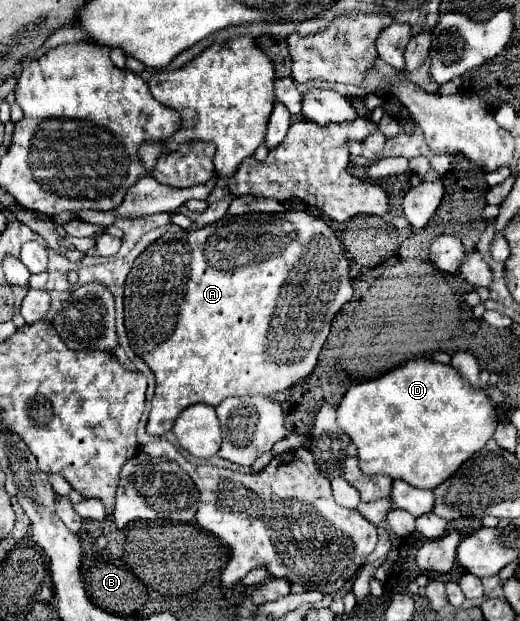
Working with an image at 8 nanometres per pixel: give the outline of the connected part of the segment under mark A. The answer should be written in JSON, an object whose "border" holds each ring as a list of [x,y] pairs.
{"border":[[[284,211],[284,213],[246,213],[246,215],[226,215],[224,219],[220,221],[214,221],[202,229],[196,229],[196,231],[186,231],[186,233],[166,233],[162,235],[160,239],[156,239],[152,245],[148,245],[144,249],[144,253],[138,255],[138,259],[134,261],[134,267],[132,271],[128,273],[128,279],[126,279],[126,285],[124,285],[124,311],[126,311],[126,331],[128,331],[128,339],[130,339],[130,345],[132,345],[132,351],[152,369],[154,377],[156,377],[156,393],[154,393],[154,399],[152,399],[152,411],[150,411],[150,417],[148,417],[148,425],[146,425],[146,431],[148,435],[152,437],[160,437],[164,433],[168,433],[172,427],[174,427],[174,421],[176,417],[190,405],[196,405],[196,403],[206,403],[206,405],[220,405],[226,397],[242,397],[242,395],[274,395],[274,393],[280,393],[280,391],[286,391],[290,389],[294,383],[298,383],[300,379],[308,377],[316,365],[316,359],[320,355],[320,349],[330,333],[330,323],[334,319],[334,315],[342,309],[342,305],[346,305],[350,299],[352,299],[352,285],[350,285],[350,279],[348,279],[348,285],[340,285],[340,265],[328,265],[328,257],[312,257],[312,249],[316,249],[316,245],[324,245],[324,249],[332,249],[332,253],[340,253],[340,243],[338,239],[334,237],[332,229],[326,225],[326,221],[322,217],[314,217],[314,215],[308,215],[306,211]]]}

